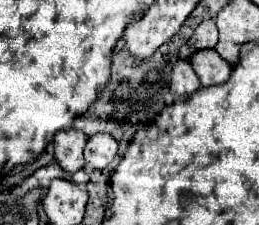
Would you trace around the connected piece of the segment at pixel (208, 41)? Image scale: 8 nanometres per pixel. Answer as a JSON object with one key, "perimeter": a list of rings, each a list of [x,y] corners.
{"perimeter":[[[204,19],[196,31],[192,33],[192,37],[180,47],[180,57],[188,59],[194,51],[198,49],[206,49],[206,47],[216,47],[218,43],[218,29],[216,29],[216,21],[214,19]]]}

